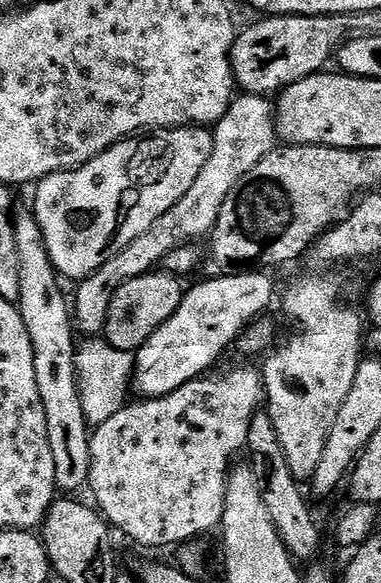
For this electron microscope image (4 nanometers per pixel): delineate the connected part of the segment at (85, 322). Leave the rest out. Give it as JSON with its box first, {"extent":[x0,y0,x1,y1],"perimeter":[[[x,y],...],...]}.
{"extent":[71,92,278,334],"perimeter":[[[242,92],[234,96],[225,114],[212,126],[211,132],[211,159],[203,163],[203,171],[199,171],[199,176],[195,178],[195,183],[191,183],[187,195],[183,195],[183,199],[179,199],[179,203],[175,203],[171,211],[159,215],[159,219],[155,219],[155,223],[151,223],[151,227],[147,227],[147,231],[143,231],[139,239],[131,239],[131,243],[127,243],[127,247],[123,247],[119,255],[107,259],[107,263],[103,263],[99,271],[84,277],[76,286],[71,297],[71,320],[78,334],[104,334],[109,304],[115,291],[119,291],[123,283],[142,277],[144,273],[154,272],[165,257],[180,245],[196,242],[196,237],[204,238],[212,234],[219,219],[219,211],[223,203],[227,203],[227,195],[235,191],[235,183],[239,183],[239,179],[243,179],[243,175],[247,175],[247,171],[251,171],[251,167],[259,164],[278,144],[274,102],[268,96]]]}

